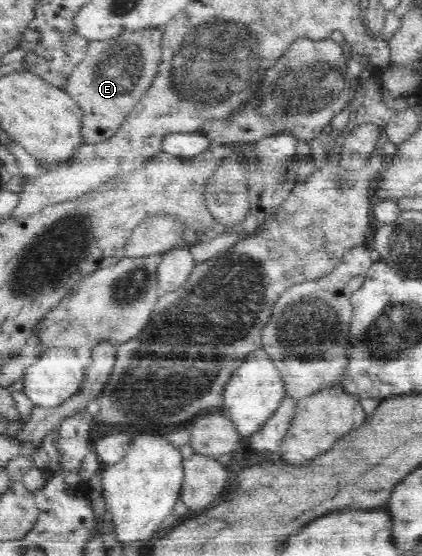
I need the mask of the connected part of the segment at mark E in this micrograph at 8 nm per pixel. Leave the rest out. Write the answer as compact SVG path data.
M161 27L139 29L107 40L88 41L83 62L67 78L65 91L82 112L84 144L107 142L151 86L160 63Z

